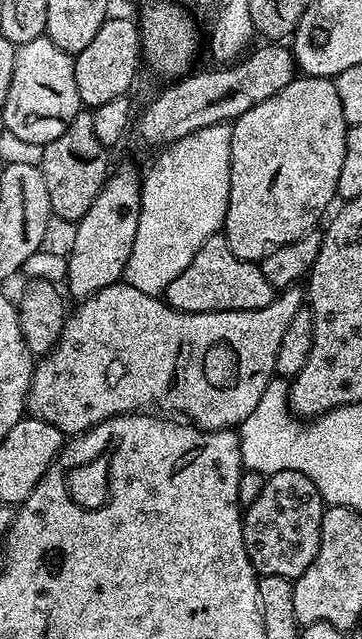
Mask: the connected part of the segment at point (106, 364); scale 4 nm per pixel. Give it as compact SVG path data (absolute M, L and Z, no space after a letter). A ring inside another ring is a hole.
M116 282L84 299L78 305L81 307L66 317L56 346L34 365L28 413L59 428L66 436L84 434L100 422L136 410L172 412L191 420L198 430L240 427L241 422L255 412L263 388L274 381L283 332L287 332L287 324L295 320L306 302L306 291L294 284L274 296L267 308L188 314L172 310L158 295L139 292L130 282Z

